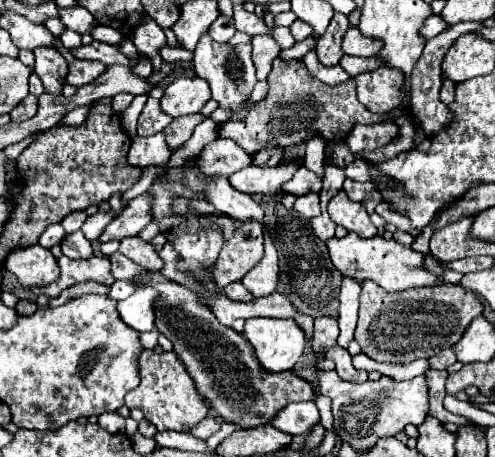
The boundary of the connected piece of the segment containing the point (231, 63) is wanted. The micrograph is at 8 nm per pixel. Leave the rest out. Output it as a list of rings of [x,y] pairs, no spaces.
[[[203,33],[203,35],[201,35],[201,41],[199,41],[197,47],[195,47],[195,59],[193,59],[195,73],[197,73],[199,77],[203,77],[203,79],[209,83],[211,93],[213,93],[213,99],[219,101],[221,107],[233,109],[233,113],[235,113],[233,117],[243,117],[245,111],[251,107],[251,105],[245,103],[247,97],[251,95],[255,83],[257,83],[251,54],[251,43],[231,47],[231,45],[227,45],[227,43],[217,43],[217,41],[213,41],[213,39],[209,37],[209,33]]]

